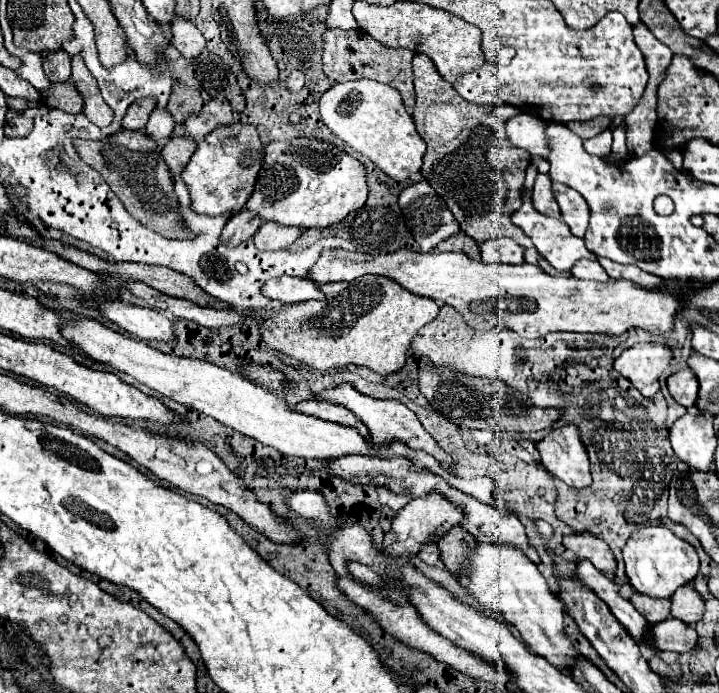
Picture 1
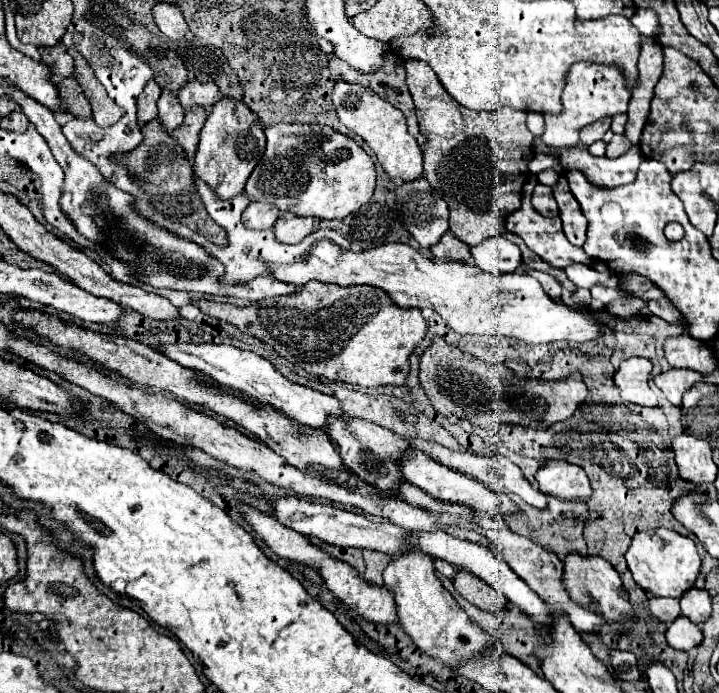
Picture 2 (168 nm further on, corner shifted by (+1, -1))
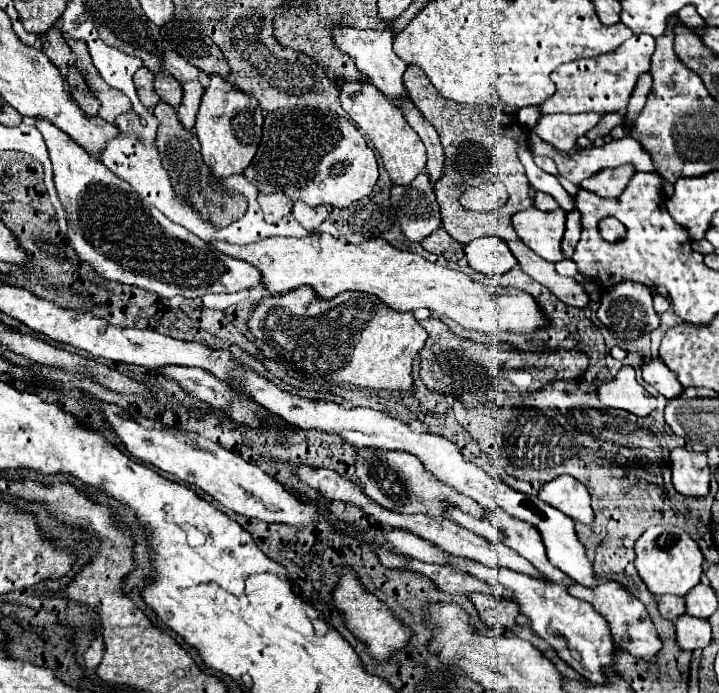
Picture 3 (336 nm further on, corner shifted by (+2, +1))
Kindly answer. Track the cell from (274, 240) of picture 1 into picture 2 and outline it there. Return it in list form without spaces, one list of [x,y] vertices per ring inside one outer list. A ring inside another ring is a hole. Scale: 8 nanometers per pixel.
[[[290,212],[282,214],[272,226],[276,240],[282,244],[298,244],[312,230],[314,230],[314,218],[298,218]]]

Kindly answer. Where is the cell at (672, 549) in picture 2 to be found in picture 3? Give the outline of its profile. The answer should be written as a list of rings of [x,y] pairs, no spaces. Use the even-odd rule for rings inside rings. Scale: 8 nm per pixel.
[[[673,526],[647,528],[641,534],[641,538],[635,542],[635,554],[637,554],[635,566],[643,582],[655,596],[663,596],[663,594],[685,596],[701,580],[703,554],[699,550],[699,544],[691,538],[691,534],[687,534],[681,528],[673,528]]]

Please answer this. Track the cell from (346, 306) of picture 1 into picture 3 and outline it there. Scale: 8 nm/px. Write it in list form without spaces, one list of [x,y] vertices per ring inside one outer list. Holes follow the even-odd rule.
[[[307,286],[281,296],[263,298],[251,314],[249,330],[255,338],[269,344],[281,360],[291,364],[293,370],[309,378],[329,384],[353,384],[371,390],[411,390],[411,364],[427,340],[425,328],[413,318],[411,312],[395,312],[379,298],[363,292],[343,292],[331,300],[323,300],[317,298],[317,294]]]

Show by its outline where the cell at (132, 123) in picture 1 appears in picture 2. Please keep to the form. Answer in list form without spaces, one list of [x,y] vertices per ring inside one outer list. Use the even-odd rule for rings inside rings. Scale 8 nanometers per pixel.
[[[150,80],[144,92],[138,96],[138,124],[146,124],[156,118],[156,102],[160,98],[160,88],[154,80]]]

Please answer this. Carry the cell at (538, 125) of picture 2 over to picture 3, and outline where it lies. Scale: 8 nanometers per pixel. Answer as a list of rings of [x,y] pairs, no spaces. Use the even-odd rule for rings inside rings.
[[[549,114],[545,116],[533,132],[545,142],[557,146],[559,150],[573,150],[575,138],[587,134],[605,114]]]

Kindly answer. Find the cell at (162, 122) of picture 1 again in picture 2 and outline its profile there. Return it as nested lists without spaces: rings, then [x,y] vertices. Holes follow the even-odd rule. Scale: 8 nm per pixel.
[[[162,92],[160,100],[158,100],[158,120],[162,122],[166,132],[172,132],[182,124],[184,114],[180,116],[180,102],[178,102],[176,94]]]

